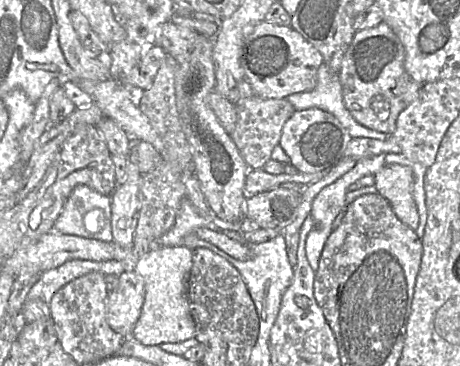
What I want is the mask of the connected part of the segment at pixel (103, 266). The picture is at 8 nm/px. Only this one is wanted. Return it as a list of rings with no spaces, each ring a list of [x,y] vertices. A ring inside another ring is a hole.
[[[69,260],[41,273],[38,281],[28,292],[26,300],[40,299],[49,304],[57,291],[81,276],[91,272],[119,276],[124,271],[133,268],[133,265],[134,261]]]

